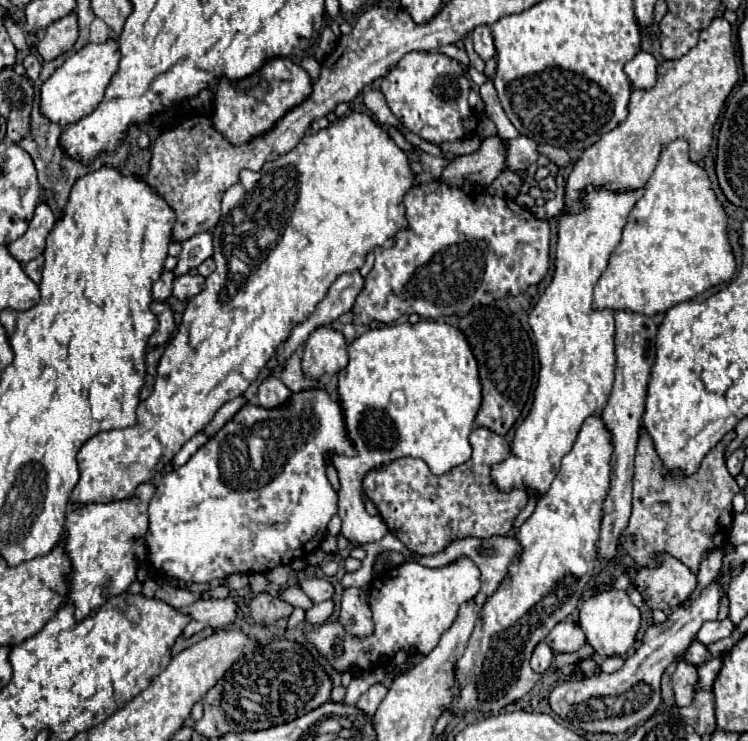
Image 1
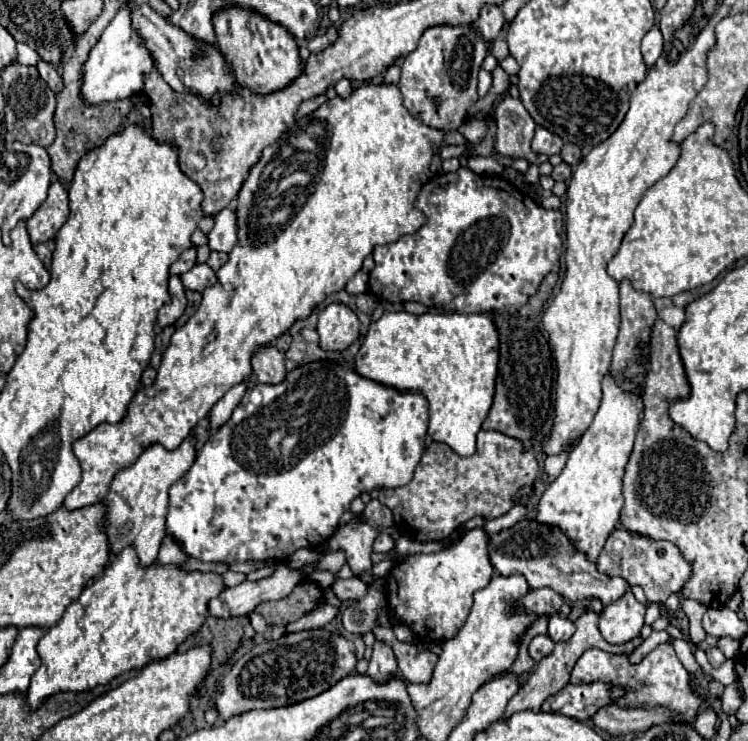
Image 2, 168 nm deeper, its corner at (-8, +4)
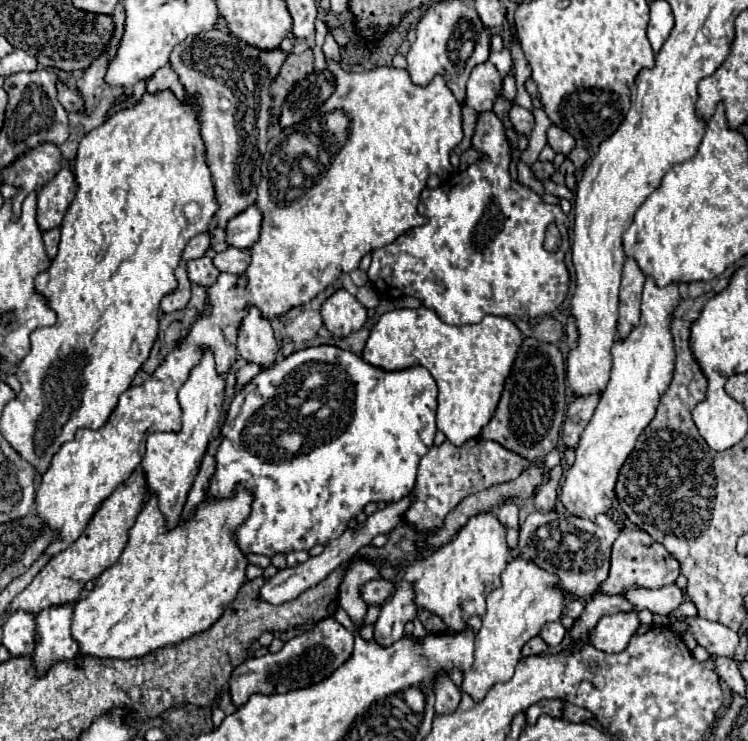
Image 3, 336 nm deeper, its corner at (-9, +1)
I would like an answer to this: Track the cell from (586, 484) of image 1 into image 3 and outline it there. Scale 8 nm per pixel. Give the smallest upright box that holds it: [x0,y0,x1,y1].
[560,276,682,520]

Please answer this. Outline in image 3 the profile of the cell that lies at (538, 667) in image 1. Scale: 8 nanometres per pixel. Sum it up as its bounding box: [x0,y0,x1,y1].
[522,636,548,656]

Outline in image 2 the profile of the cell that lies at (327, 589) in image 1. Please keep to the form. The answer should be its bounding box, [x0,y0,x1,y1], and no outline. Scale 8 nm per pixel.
[331,577,367,601]

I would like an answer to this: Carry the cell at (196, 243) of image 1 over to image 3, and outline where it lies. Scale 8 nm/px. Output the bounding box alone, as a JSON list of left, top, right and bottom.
[226,206,262,248]

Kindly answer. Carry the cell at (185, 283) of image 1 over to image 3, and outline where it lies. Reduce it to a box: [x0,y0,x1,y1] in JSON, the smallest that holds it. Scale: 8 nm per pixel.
[186,256,220,288]

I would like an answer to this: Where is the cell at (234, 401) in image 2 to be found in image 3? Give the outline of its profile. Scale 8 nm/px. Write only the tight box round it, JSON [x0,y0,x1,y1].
[238,364,260,388]

